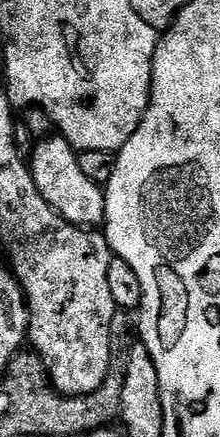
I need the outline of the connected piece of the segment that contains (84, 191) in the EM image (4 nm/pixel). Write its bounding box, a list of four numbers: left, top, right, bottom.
[28,137,106,229]

